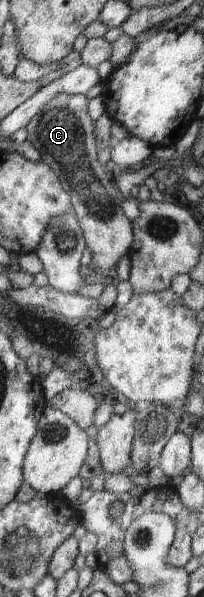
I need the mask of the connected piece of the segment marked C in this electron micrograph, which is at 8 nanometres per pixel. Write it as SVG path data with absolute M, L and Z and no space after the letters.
M58 93L52 100L49 100L43 107L42 112L36 114L36 116L33 116L29 123L25 126L27 130L27 140L30 140L32 143L32 146L40 152L40 156L42 156L41 160L47 163L52 170L59 175L59 181L61 184L61 188L64 189L68 196L70 196L71 200L71 206L73 208L73 211L75 212L75 215L77 216L77 221L79 222L80 228L83 230L83 235L85 236L85 241L87 242L87 249L90 251L90 254L92 255L92 261L89 264L88 267L90 267L92 270L94 270L92 275L96 276L105 276L107 279L108 277L108 271L112 266L116 266L118 260L120 260L121 256L124 256L124 254L128 254L130 252L130 248L132 248L132 242L134 240L133 237L133 230L131 227L131 220L126 218L126 215L124 214L124 211L122 210L121 204L123 203L124 199L121 195L121 192L118 190L118 187L116 183L114 182L114 179L112 178L110 172L106 169L106 166L103 165L98 160L98 152L96 151L96 144L95 144L95 122L90 118L88 115L88 103L89 98L85 95L69 95L66 93Z

